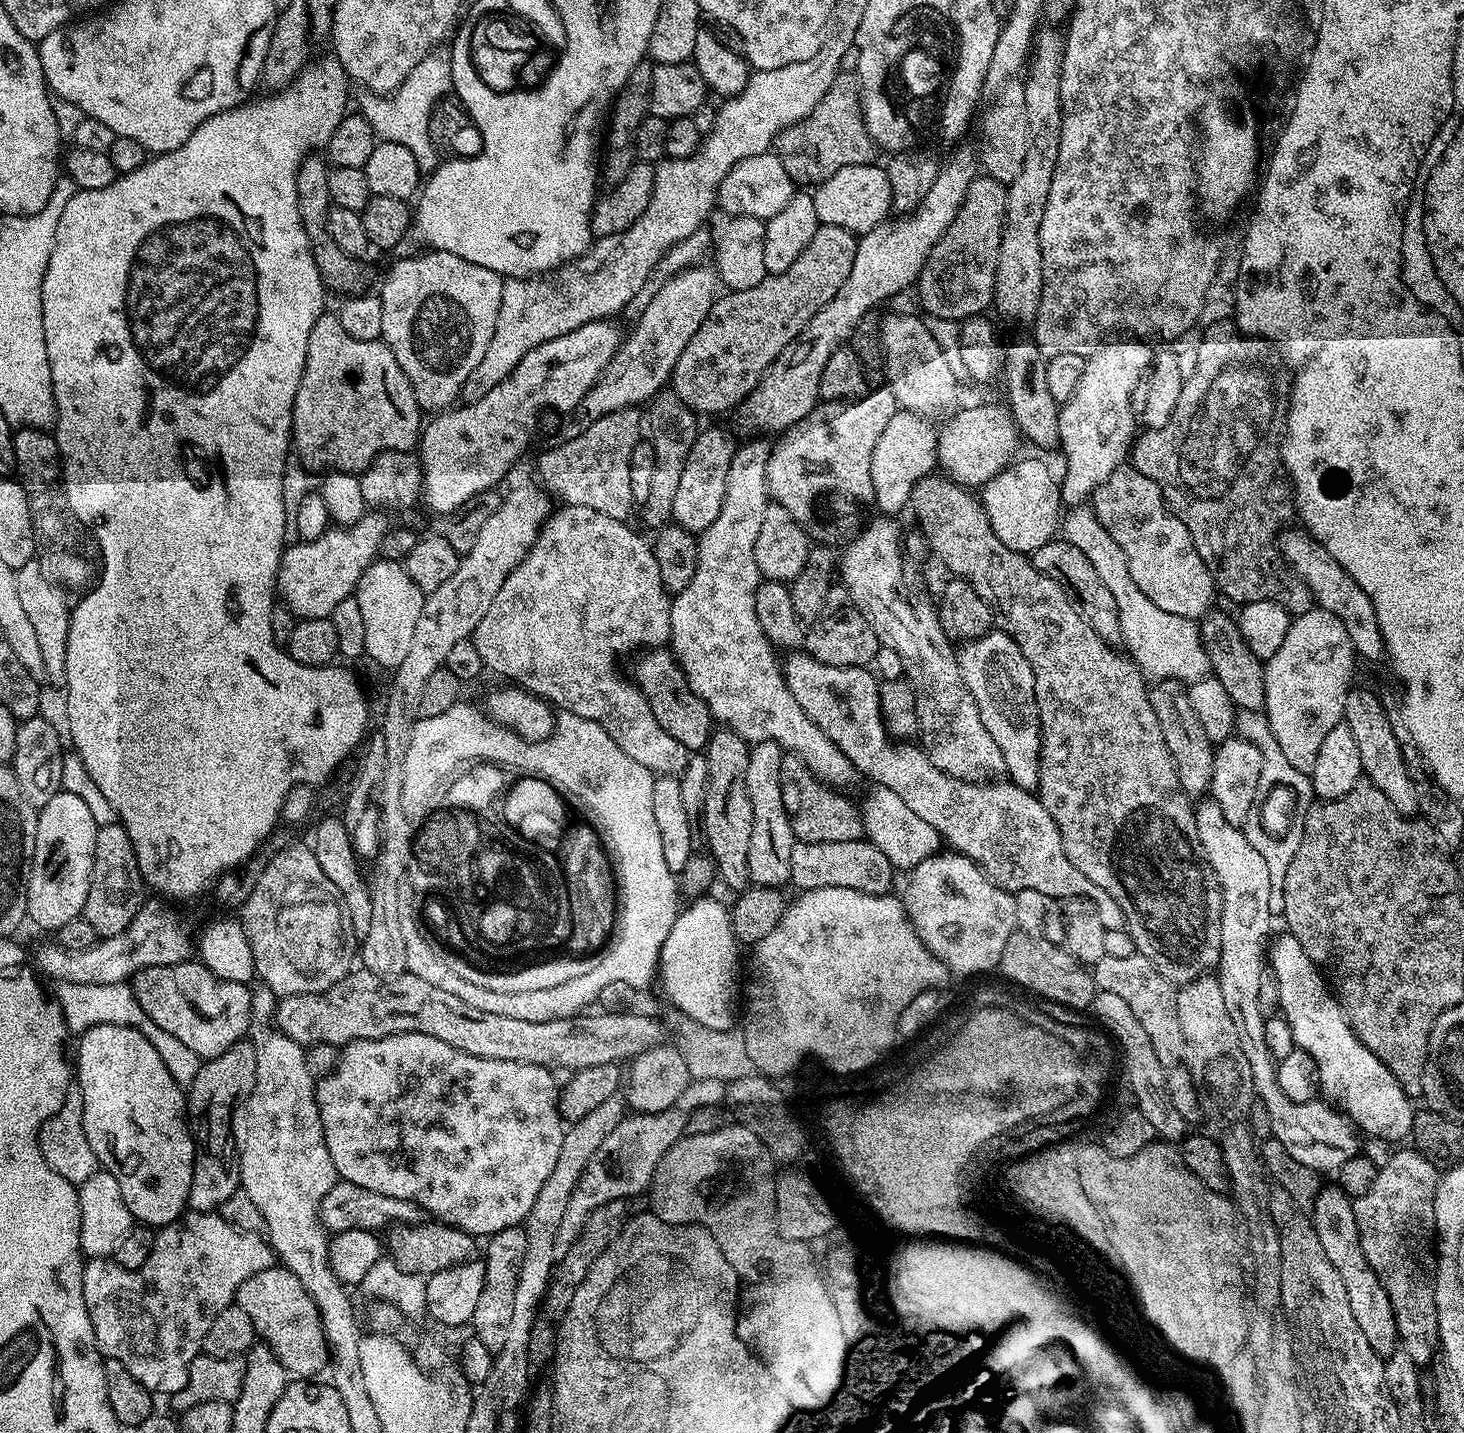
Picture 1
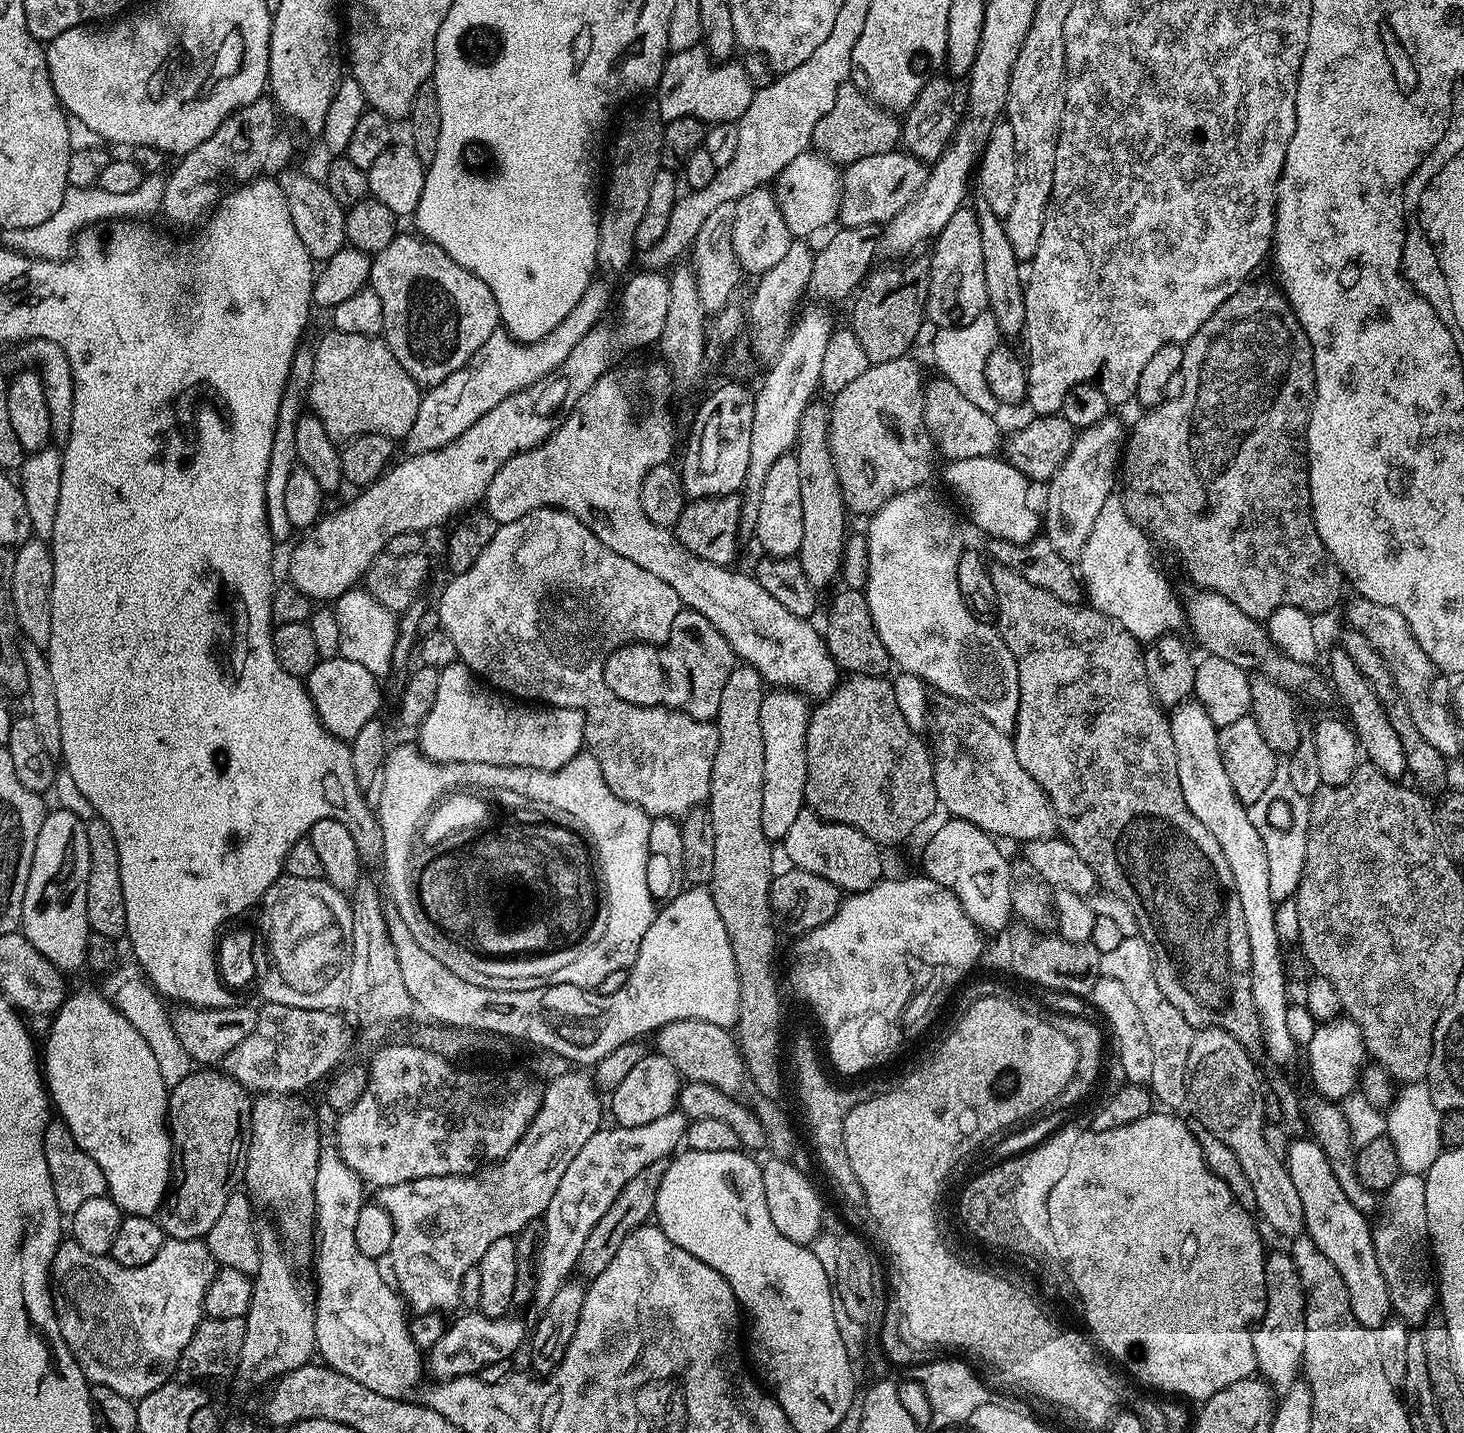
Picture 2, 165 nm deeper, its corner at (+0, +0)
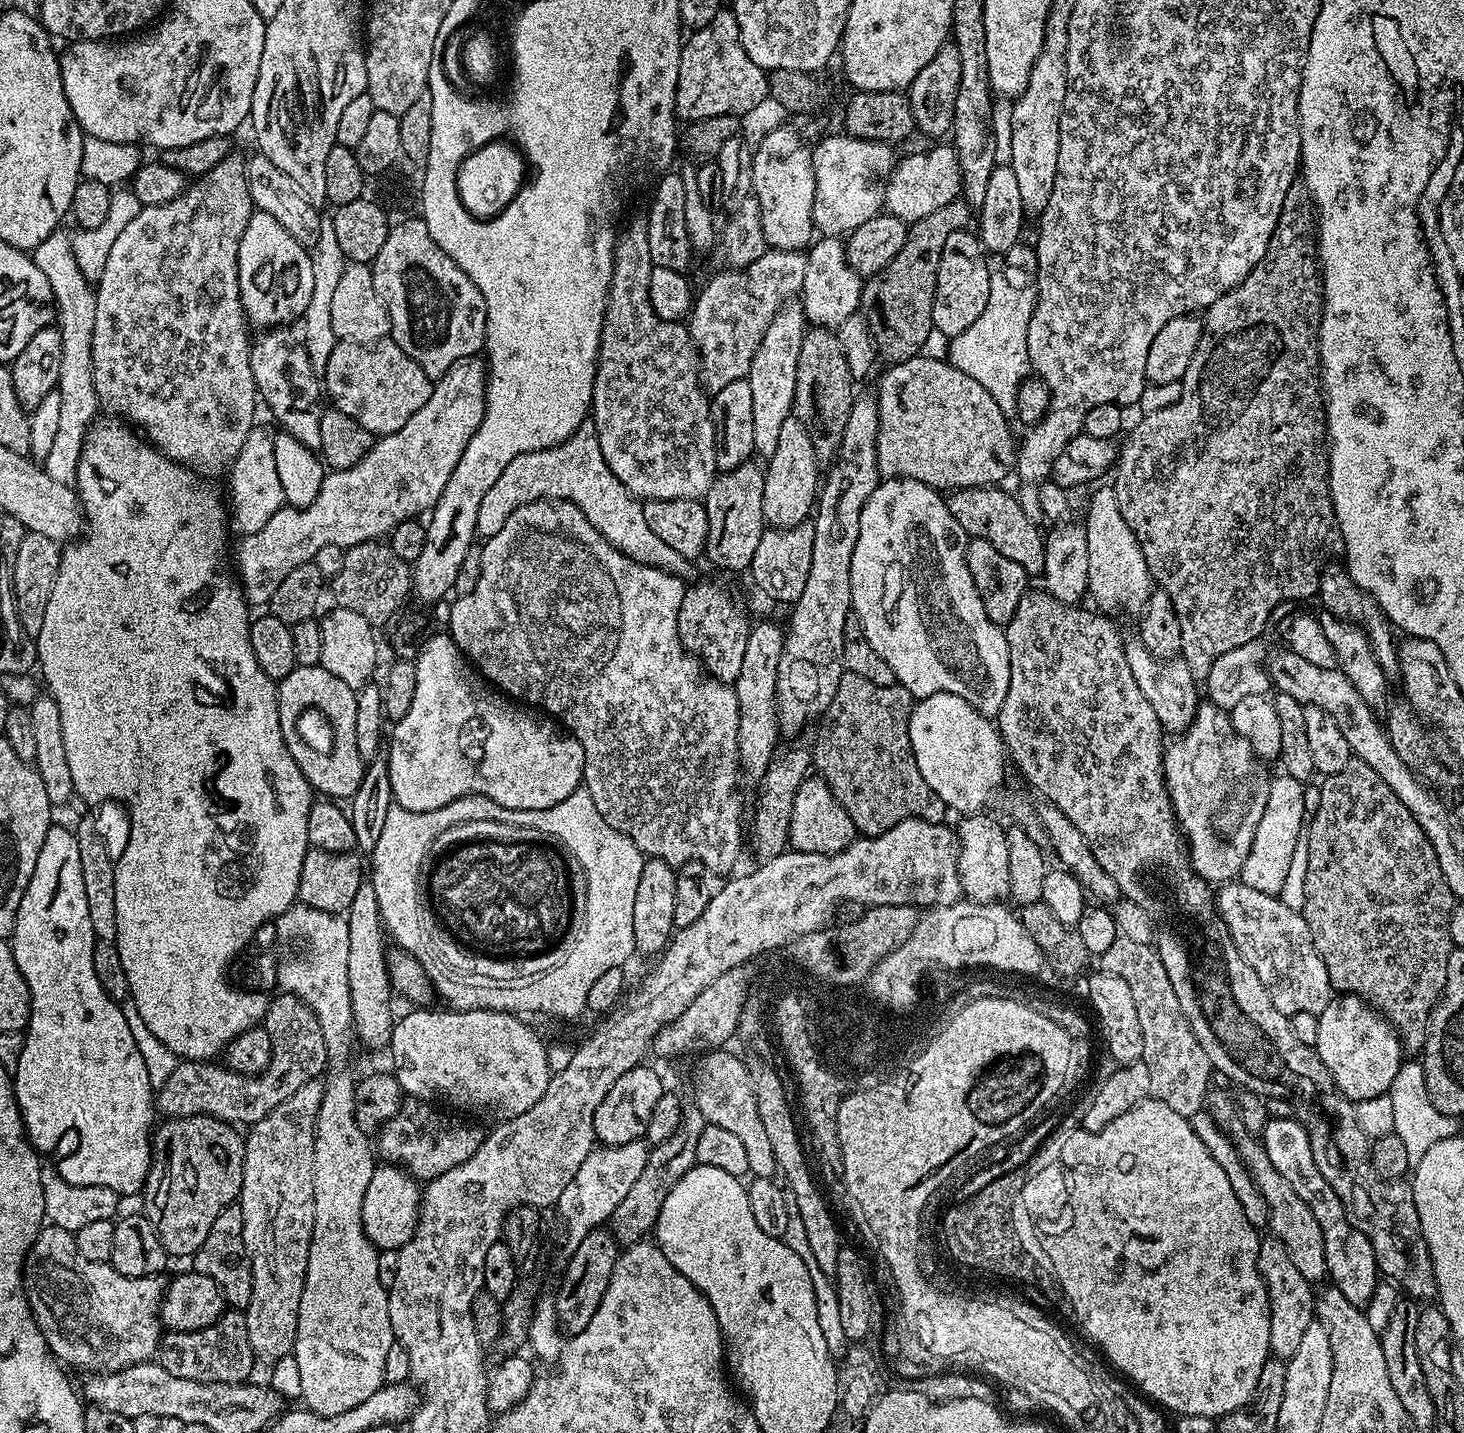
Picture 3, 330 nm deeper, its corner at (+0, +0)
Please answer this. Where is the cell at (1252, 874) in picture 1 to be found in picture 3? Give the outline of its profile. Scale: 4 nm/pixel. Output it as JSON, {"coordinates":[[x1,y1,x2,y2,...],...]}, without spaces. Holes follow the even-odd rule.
{"coordinates":[[1129,639,1124,645,1126,662,1130,666,1130,674,1134,674,1134,682,1138,682,1138,690,1154,706,1154,714,1158,714,1160,726,1168,734,1181,734,1196,717,1196,712,1202,703,1202,692,1198,689,1197,681,1190,674,1190,666,1182,658,1175,660,1160,660,1139,639]]}

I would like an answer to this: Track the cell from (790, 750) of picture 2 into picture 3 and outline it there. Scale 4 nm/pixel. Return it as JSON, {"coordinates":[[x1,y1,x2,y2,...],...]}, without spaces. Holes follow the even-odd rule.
{"coordinates":[[868,394,868,396,860,396,857,395,855,399,852,401,852,409,850,410,850,418,846,422,846,431,842,434,842,446,838,446,838,454,836,455,836,459,832,461,830,467,827,469,826,475,822,480,822,488,823,491,819,493,818,496,818,507,814,512,814,550,810,554,810,575,806,578,806,586,802,590,802,598,798,598,796,603,791,605,790,612,792,612,792,621,789,624,786,624,786,639,784,641,784,653,782,654,782,658,778,662,778,682,776,683,776,721,778,722,778,726,780,727,780,735,781,737,787,738,787,736,796,736,800,731,803,730,804,727,807,726,808,723,815,721,817,718,823,716,824,711,830,706,830,702,834,702,834,694,838,694,838,682,842,678,842,674,844,673,844,642,846,639,846,633,844,631,848,628,848,616,850,620,850,613,852,612,852,591,850,590,850,562,854,558,854,546,858,546,858,522,862,518,862,506,866,506,866,502,870,498,870,494,874,489,878,487,880,481,882,479,880,475,880,471,878,470,878,458,876,457,876,439,878,438,878,406,876,405,876,397,875,395]]}

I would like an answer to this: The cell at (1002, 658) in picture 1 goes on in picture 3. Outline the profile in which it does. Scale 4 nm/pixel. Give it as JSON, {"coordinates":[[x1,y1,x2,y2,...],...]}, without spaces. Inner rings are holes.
{"coordinates":[[881,479,880,484,870,494,866,506,862,506,862,518,858,522,858,546,854,546,854,558,850,562,850,590,852,591,852,612,860,619,859,631,874,646,874,650,894,670,896,683,910,690,913,698,949,692,958,694,958,698,966,698,974,710,982,715,994,718,1002,710,1002,702,1006,702,1006,690,1010,690,1010,650,1006,646,1004,628,990,622,986,618,986,606,982,606,982,598,978,598,978,590,974,586,974,578,970,578,970,566,966,566,966,546,968,535,954,522,954,514,950,514,948,501,937,489,926,486,917,480]]}

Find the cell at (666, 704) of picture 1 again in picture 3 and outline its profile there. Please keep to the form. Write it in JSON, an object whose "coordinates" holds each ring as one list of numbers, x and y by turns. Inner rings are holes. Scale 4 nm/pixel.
{"coordinates":[[696,584,685,587,682,606,678,612,678,634,682,646,695,654,702,661,707,673,713,680,720,680,723,684,735,685,738,674,742,670,742,658,746,655,746,638,750,619,740,609,740,604,720,584]]}

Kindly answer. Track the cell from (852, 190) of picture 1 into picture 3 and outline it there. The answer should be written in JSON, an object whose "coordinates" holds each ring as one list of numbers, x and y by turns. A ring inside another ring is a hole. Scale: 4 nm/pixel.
{"coordinates":[[936,142,933,148,925,152,912,152,908,157,897,159,896,166,888,176,888,183,884,186,884,208,887,215,896,216,905,224,911,226,916,220,926,218,926,214,934,214,934,210,954,202,961,195,962,174,958,166,958,154,951,143]]}

